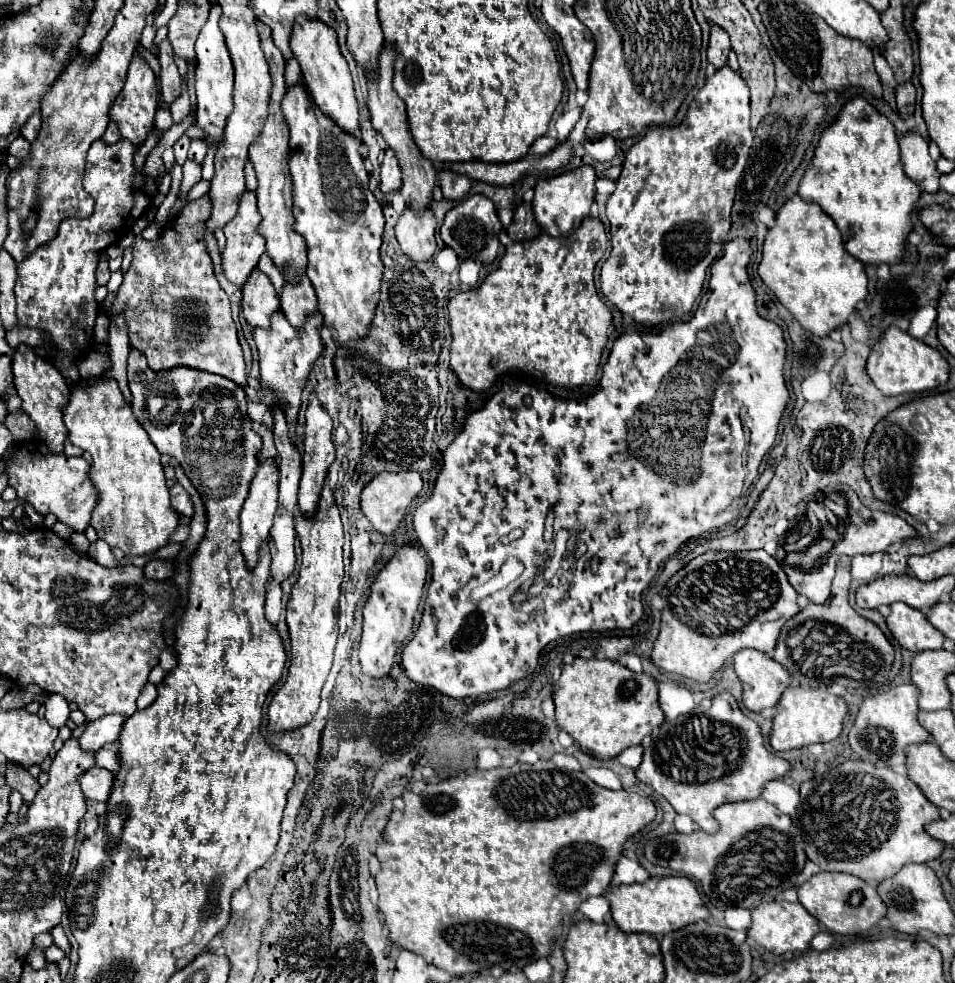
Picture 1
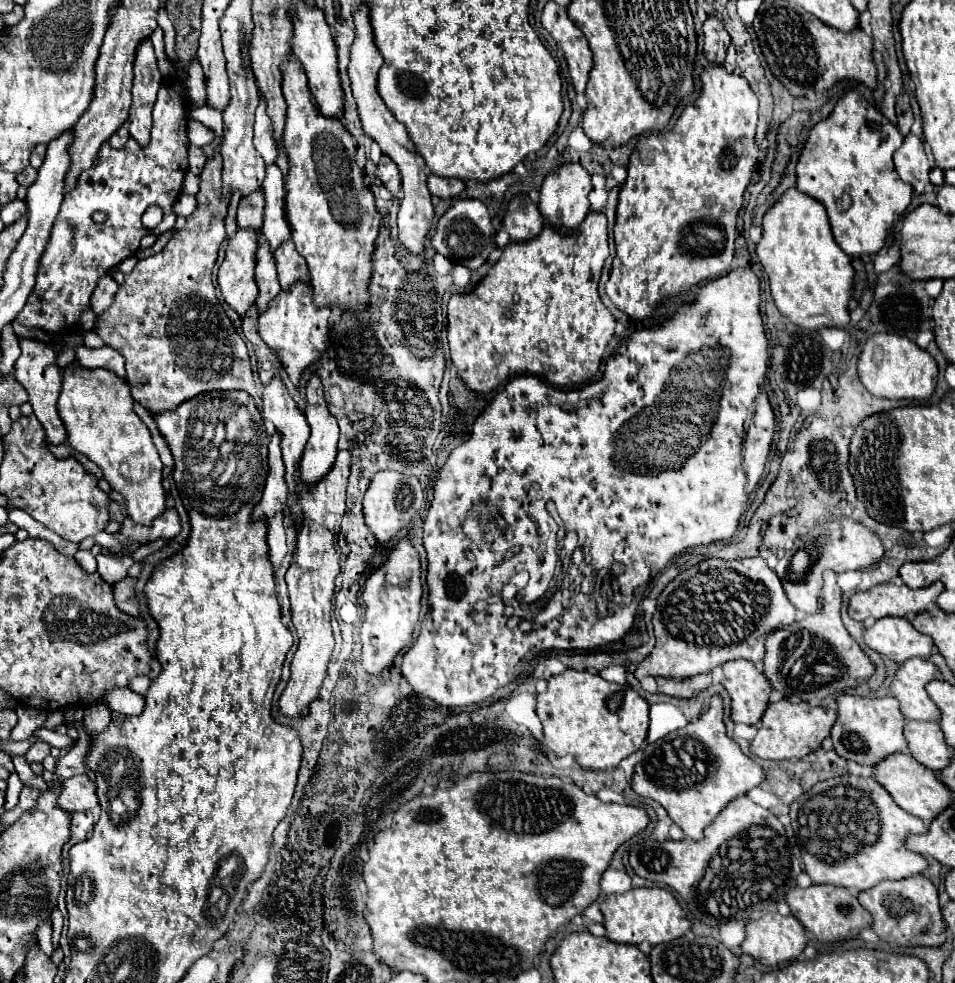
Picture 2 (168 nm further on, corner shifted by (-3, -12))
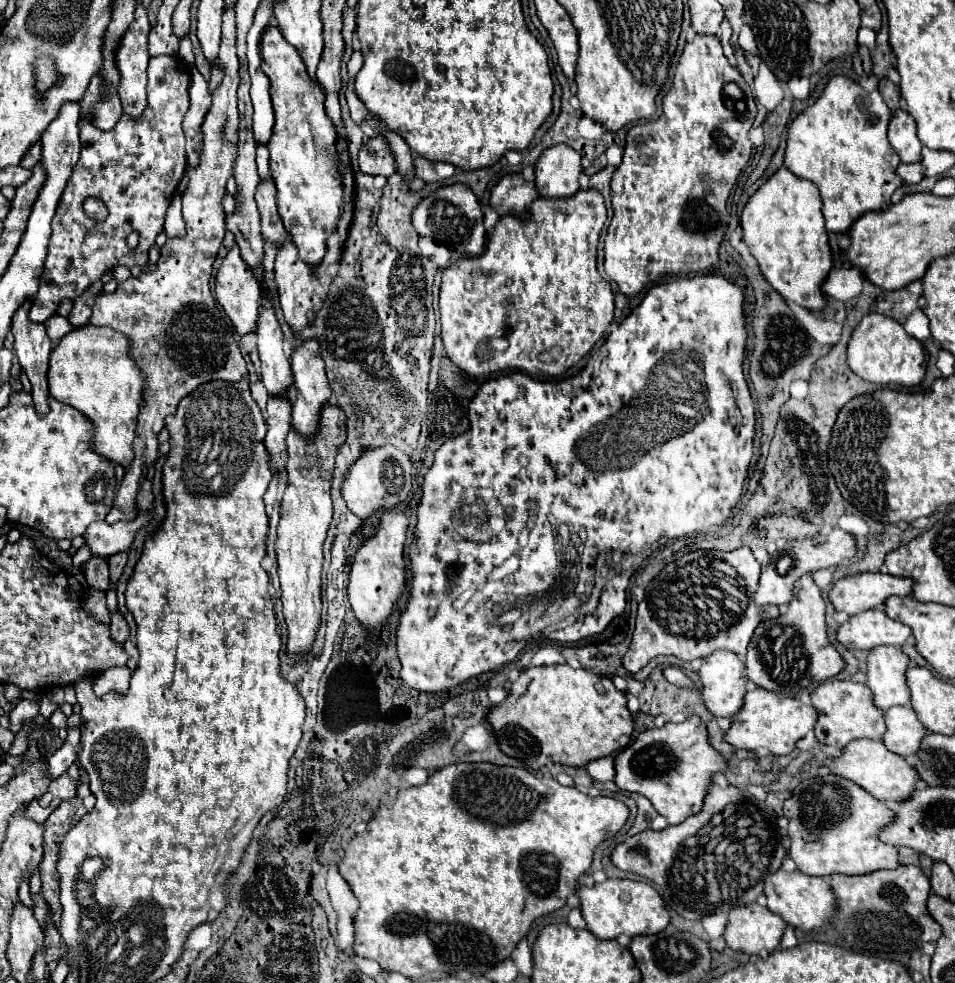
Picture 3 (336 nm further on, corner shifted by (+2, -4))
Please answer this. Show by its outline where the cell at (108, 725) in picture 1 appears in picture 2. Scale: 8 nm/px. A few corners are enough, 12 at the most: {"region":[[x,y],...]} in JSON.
{"region":[[82,730],[70,752],[56,762],[58,780],[86,772],[84,748],[88,736]]}

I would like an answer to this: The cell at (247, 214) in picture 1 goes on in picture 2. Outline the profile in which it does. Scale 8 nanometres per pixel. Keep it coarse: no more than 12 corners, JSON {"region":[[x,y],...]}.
{"region":[[258,230],[230,238],[218,270],[226,304],[242,318],[258,298]]}

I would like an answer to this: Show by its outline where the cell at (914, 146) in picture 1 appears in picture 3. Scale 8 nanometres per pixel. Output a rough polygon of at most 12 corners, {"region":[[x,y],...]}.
{"region":[[893,112],[889,142],[901,162],[921,162],[915,120]]}

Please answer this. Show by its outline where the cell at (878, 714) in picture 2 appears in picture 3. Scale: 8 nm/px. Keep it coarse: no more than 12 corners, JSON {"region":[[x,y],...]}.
{"region":[[851,680],[813,690],[815,736],[845,748],[881,740],[883,710],[871,690]]}

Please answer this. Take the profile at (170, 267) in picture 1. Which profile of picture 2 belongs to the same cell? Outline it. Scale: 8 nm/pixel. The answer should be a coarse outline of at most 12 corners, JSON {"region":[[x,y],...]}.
{"region":[[232,192],[198,206],[96,320],[154,416],[214,390],[258,400],[212,268]]}

